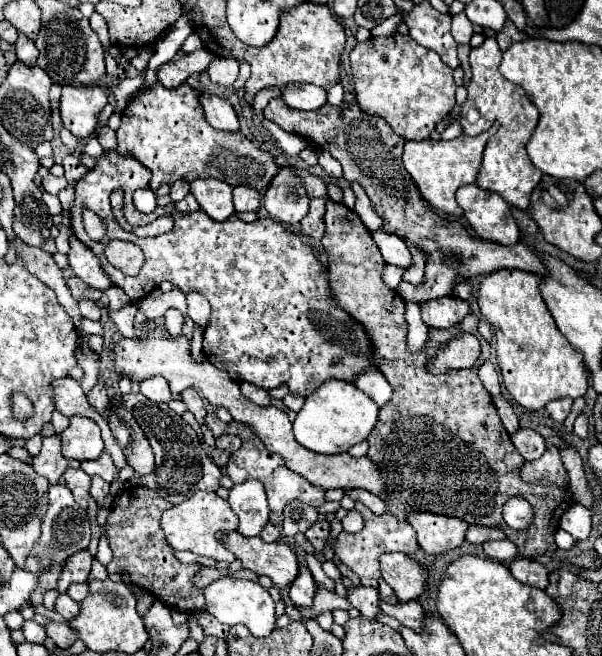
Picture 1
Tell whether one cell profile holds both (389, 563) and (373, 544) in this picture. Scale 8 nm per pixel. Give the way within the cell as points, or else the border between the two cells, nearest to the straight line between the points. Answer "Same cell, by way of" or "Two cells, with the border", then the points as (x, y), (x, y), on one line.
Two cells, with the border (399, 601), (396, 593), (393, 593), (392, 587), (388, 586), (381, 577), (379, 559), (382, 554), (394, 552), (401, 552), (411, 556)

